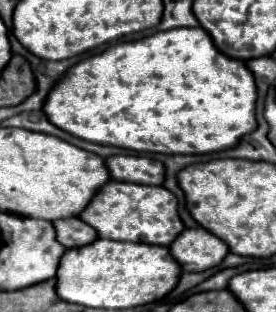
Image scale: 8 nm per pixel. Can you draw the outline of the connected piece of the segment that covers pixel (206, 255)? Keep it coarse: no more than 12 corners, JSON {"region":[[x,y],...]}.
{"region":[[188,228],[170,252],[184,272],[218,266],[230,248]]}

